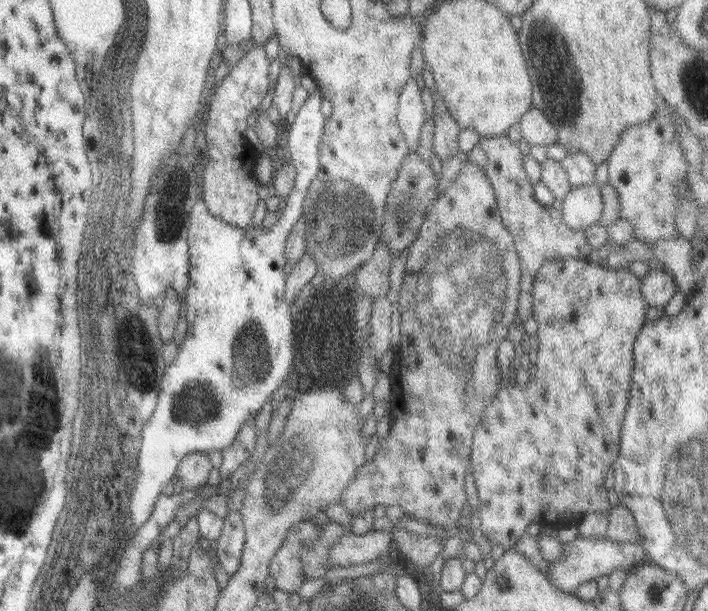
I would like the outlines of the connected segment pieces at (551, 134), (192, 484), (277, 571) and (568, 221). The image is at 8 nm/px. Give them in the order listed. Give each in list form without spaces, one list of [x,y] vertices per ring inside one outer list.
[[[531,106],[531,109],[527,109],[519,119],[518,124],[521,138],[531,147],[546,147],[548,144],[556,143],[555,126],[539,109]]]
[[[185,454],[176,467],[175,482],[179,482],[184,490],[206,485],[209,471],[212,469],[206,454]]]
[[[302,521],[289,528],[281,547],[273,554],[268,565],[269,576],[275,588],[288,595],[306,583],[300,555],[319,537],[321,528]]]
[[[595,184],[571,187],[563,200],[557,202],[562,221],[572,231],[583,231],[587,226],[597,223],[602,208],[603,201]]]

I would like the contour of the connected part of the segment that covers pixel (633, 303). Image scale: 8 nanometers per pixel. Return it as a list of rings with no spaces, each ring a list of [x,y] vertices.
[[[555,258],[543,261],[535,279],[533,279],[533,288],[531,295],[531,308],[533,308],[532,318],[537,323],[536,347],[537,356],[535,362],[535,372],[533,372],[533,380],[529,380],[527,388],[527,396],[531,394],[531,402],[527,404],[527,410],[531,410],[531,418],[527,416],[531,430],[523,428],[523,424],[519,428],[513,428],[511,422],[501,422],[503,416],[499,416],[497,422],[497,414],[493,418],[493,404],[489,403],[487,408],[483,409],[483,418],[472,433],[471,450],[468,458],[471,462],[471,473],[475,484],[475,492],[477,493],[477,504],[479,505],[479,524],[481,532],[489,543],[497,544],[504,550],[512,549],[515,542],[525,533],[525,528],[529,523],[538,523],[543,519],[548,520],[554,518],[561,520],[561,514],[569,514],[569,518],[565,518],[563,514],[563,527],[567,522],[577,522],[577,518],[583,515],[597,512],[605,516],[608,515],[610,506],[606,498],[606,489],[603,486],[603,479],[607,469],[611,467],[614,459],[619,451],[619,431],[621,430],[621,421],[625,416],[625,407],[627,407],[627,399],[629,399],[629,381],[631,381],[631,367],[633,367],[632,348],[633,341],[646,321],[645,312],[646,304],[643,302],[640,291],[640,279],[632,276],[627,269],[603,269],[598,264],[590,265],[587,259],[577,258]]]

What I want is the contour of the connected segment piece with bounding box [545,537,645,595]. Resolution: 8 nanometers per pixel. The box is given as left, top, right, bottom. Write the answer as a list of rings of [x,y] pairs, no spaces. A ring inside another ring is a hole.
[[[580,538],[563,544],[560,559],[547,562],[546,578],[559,591],[574,594],[581,583],[595,581],[599,576],[609,575],[612,570],[628,569],[640,564],[645,551],[637,543],[612,542],[608,539]],[[640,562],[640,563],[639,563]]]

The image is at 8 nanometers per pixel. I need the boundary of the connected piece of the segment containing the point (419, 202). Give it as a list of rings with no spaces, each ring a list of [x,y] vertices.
[[[413,152],[401,162],[397,169],[396,178],[390,184],[384,208],[384,217],[378,242],[385,244],[391,258],[396,258],[406,247],[415,240],[415,233],[419,232],[420,222],[429,204],[437,197],[437,180],[435,180],[431,166],[421,161]]]

